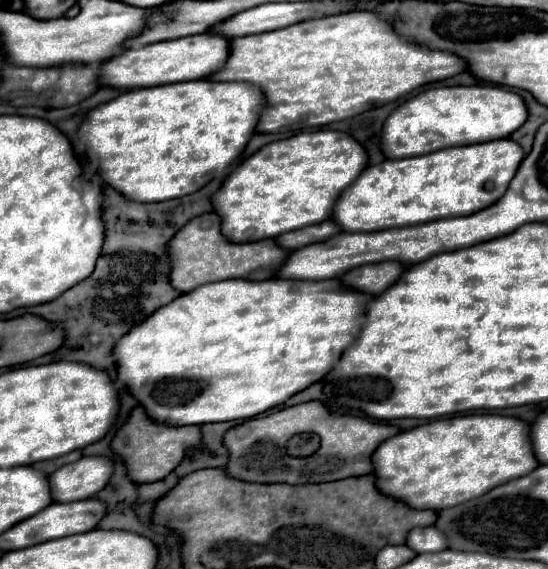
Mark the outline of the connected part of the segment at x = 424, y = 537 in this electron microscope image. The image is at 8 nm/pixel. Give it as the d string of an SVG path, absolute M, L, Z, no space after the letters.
M434 525L424 527L424 529L412 529L408 533L406 545L414 549L416 553L436 553L450 547L444 533L440 533L440 529L436 529Z

